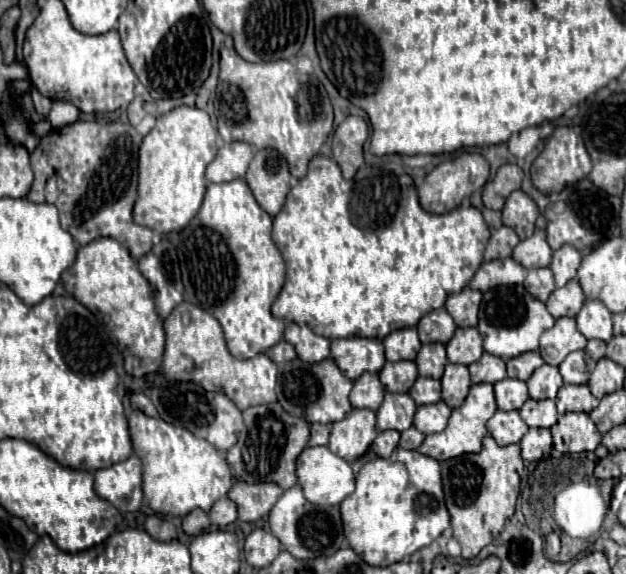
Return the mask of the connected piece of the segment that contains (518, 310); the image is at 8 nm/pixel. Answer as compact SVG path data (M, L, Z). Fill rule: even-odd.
M499 286L483 294L479 310L477 330L483 336L483 348L499 356L501 360L511 360L523 352L539 348L539 336L555 324L555 318L547 312L545 304L535 300L523 286Z

